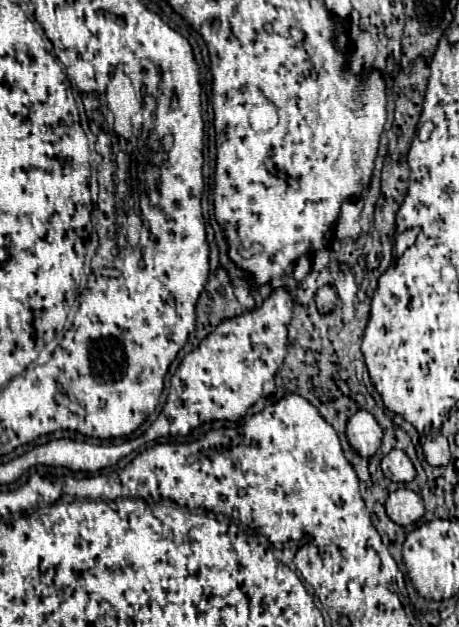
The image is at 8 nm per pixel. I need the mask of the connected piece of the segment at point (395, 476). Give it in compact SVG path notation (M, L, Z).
M392 450L382 458L382 472L392 482L410 482L416 476L416 468L402 450Z

